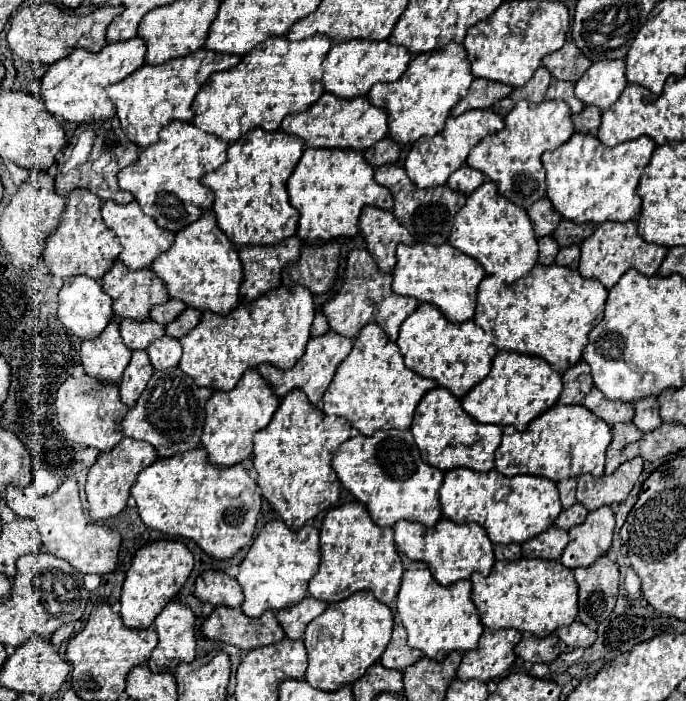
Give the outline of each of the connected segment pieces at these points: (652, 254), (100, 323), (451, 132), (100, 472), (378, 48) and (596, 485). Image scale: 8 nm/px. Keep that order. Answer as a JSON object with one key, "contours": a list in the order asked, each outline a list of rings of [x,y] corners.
{"contours":[[[[604,222],[604,224],[598,224],[594,234],[588,236],[582,242],[580,248],[582,248],[582,258],[580,258],[580,266],[578,266],[580,276],[594,278],[594,280],[602,282],[606,286],[606,290],[614,288],[616,282],[620,280],[620,276],[630,268],[638,270],[640,274],[644,274],[648,278],[658,274],[658,268],[660,268],[660,264],[662,264],[662,260],[668,252],[666,248],[660,248],[658,244],[646,244],[638,236],[634,222]]],[[[74,276],[70,278],[60,294],[58,294],[58,320],[72,332],[76,334],[78,338],[82,340],[94,340],[108,324],[110,320],[114,318],[114,312],[112,312],[112,300],[110,296],[102,290],[102,286],[88,278],[88,276]]],[[[470,110],[470,112],[464,112],[462,116],[456,116],[456,118],[450,116],[446,120],[446,128],[440,134],[436,134],[434,138],[422,138],[410,148],[410,152],[404,160],[404,170],[408,172],[408,176],[416,184],[416,188],[442,186],[442,184],[446,184],[446,180],[452,172],[456,172],[460,166],[464,166],[468,152],[484,136],[502,130],[502,126],[504,126],[502,116],[494,114],[492,110]]],[[[122,438],[120,444],[106,452],[100,454],[96,464],[88,470],[88,480],[86,480],[86,498],[88,498],[88,514],[92,520],[106,520],[110,516],[120,514],[126,508],[126,500],[130,498],[130,488],[136,482],[136,476],[150,464],[158,460],[158,454],[152,444],[132,440],[132,438]]],[[[348,40],[334,44],[322,64],[322,84],[324,90],[336,98],[358,98],[366,96],[368,90],[378,82],[396,82],[408,68],[412,54],[404,46],[392,46],[390,42],[368,42],[368,40]]],[[[638,456],[630,462],[624,462],[622,468],[618,468],[612,476],[608,474],[600,478],[594,478],[590,474],[578,476],[576,500],[584,504],[590,512],[598,510],[600,506],[612,506],[624,502],[642,472],[642,466],[644,460]]]]}

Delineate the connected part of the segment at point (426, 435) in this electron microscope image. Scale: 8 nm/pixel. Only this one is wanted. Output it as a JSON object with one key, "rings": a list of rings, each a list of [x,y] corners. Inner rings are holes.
{"rings":[[[434,388],[420,400],[412,422],[412,434],[422,460],[442,472],[460,466],[474,472],[490,472],[494,468],[494,452],[502,440],[500,426],[478,424],[470,414],[464,412],[460,400],[446,388]]]}

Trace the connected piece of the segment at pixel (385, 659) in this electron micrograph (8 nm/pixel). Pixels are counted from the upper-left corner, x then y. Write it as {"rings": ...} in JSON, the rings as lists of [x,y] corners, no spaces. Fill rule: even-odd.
{"rings":[[[394,616],[394,634],[392,634],[392,640],[390,640],[388,648],[384,650],[384,654],[380,658],[380,664],[386,666],[386,668],[402,672],[404,668],[408,668],[410,664],[414,664],[420,658],[422,658],[422,652],[408,646],[406,628],[402,626],[400,618]]]}

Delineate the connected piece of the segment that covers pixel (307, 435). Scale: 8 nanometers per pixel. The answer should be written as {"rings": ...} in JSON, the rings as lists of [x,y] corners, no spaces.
{"rings":[[[292,390],[282,398],[272,422],[254,434],[254,470],[258,472],[258,486],[270,508],[288,524],[288,528],[302,528],[318,512],[330,508],[340,498],[340,480],[332,468],[332,456],[338,446],[352,436],[352,426],[346,418],[328,420],[314,408],[306,394]]]}

